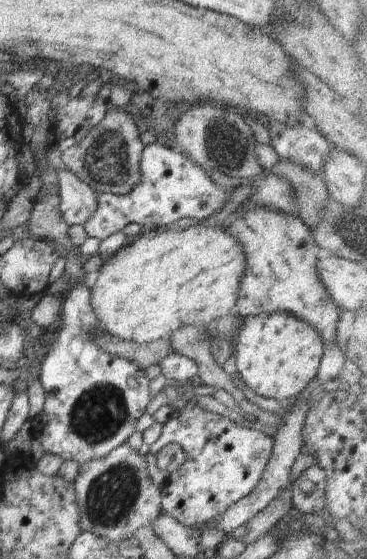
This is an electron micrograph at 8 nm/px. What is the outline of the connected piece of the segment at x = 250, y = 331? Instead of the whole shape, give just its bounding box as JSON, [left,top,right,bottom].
[232,312,324,404]

